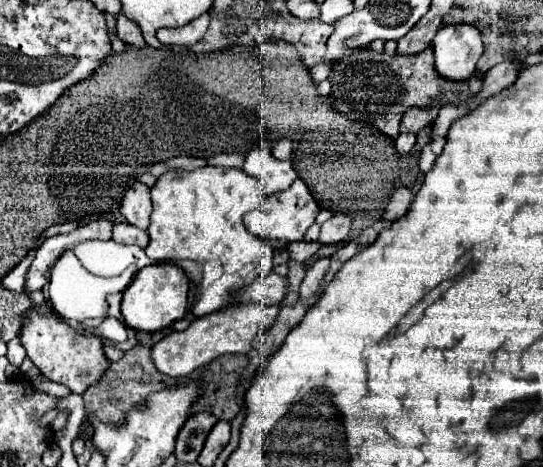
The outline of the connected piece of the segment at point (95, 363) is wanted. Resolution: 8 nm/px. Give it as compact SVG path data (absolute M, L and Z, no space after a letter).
M48 301L42 309L32 307L30 315L24 317L20 341L26 349L28 359L40 369L42 377L68 387L70 393L84 393L84 389L88 389L90 385L98 385L98 381L104 377L110 365L104 355L100 337L78 335L62 319L56 317Z

